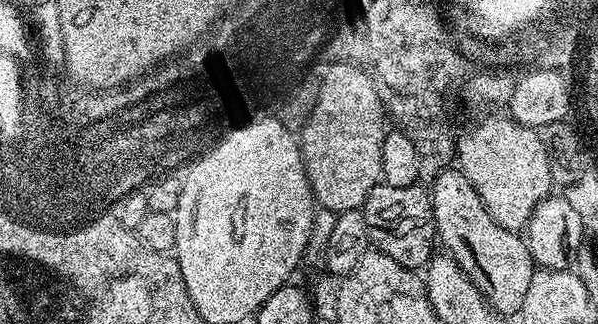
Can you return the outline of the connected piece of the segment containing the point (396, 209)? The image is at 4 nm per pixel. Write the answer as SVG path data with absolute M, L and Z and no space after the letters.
M379 184L369 193L363 207L370 243L387 256L391 256L395 264L403 264L403 268L415 271L420 271L429 265L435 254L433 242L435 246L437 238L437 225L433 219L433 200L430 191L426 187L424 190L423 186L418 184L407 188L395 188Z

